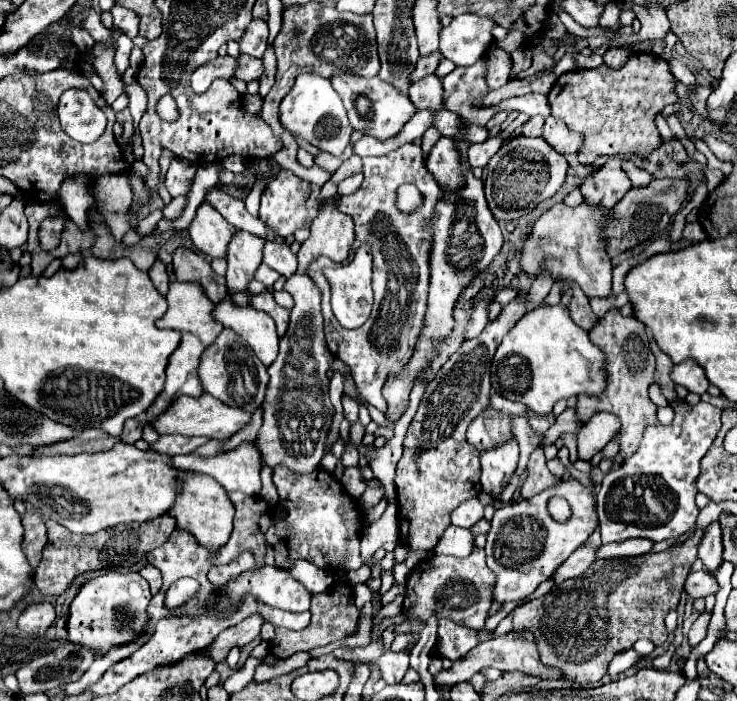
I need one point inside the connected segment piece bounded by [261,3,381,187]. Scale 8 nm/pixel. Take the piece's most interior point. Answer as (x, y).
(344, 42)

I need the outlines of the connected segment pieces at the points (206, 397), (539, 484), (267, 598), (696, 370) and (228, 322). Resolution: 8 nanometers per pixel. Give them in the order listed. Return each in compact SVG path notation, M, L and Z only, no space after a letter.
M203 393L201 397L179 397L175 405L171 405L159 419L155 421L155 431L165 435L165 433L179 433L179 435L201 435L207 439L229 439L233 437L243 425L251 421L251 413L245 413L243 409L229 407L221 403L219 399L211 397L209 393Z
M541 447L531 453L527 469L529 469L529 477L527 477L527 481L525 481L523 489L521 489L521 497L525 497L525 499L533 497L533 495L537 495L537 493L541 493L541 491L545 491L549 487L555 487L561 481L561 477L549 473Z
M261 567L241 575L225 587L225 593L235 603L239 603L243 593L251 593L261 601L285 611L307 611L311 599L311 593L299 581L295 581L295 577L275 567Z
M681 361L679 365L673 365L671 381L687 387L691 393L697 393L697 395L705 393L709 387L709 381L705 377L703 367L695 361Z
M227 295L215 305L213 317L241 335L265 367L275 361L279 337L275 331L275 321L267 317L267 313L257 311L255 307L235 307L231 303L231 295Z

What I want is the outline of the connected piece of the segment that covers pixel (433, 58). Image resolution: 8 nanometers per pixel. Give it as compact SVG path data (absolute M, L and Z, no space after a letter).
M439 51L431 53L429 57L419 59L419 61L415 63L413 73L411 73L411 83L413 83L413 81L419 81L419 79L423 79L423 77L427 77L427 75L431 75L431 73L437 69L439 59L441 59L441 53L439 53Z

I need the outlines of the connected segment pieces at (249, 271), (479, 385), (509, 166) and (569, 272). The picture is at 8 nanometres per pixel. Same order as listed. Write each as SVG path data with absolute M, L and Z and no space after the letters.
M237 231L231 239L227 251L227 287L231 293L247 293L247 285L253 281L255 269L261 265L263 245L265 241L259 241L259 237L251 237L251 233L245 231Z
M525 293L505 305L501 315L491 321L477 339L465 341L459 351L451 355L423 393L421 405L403 439L403 457L395 473L399 541L413 551L433 551L443 531L451 525L451 511L481 493L479 453L467 443L465 431L489 405L489 365L501 339L527 313L527 305Z
M515 137L491 157L487 167L489 175L485 179L485 197L493 217L497 221L515 221L561 189L569 165L565 157L551 149L551 145L541 137Z
M565 203L555 205L537 219L531 237L525 241L521 269L529 275L539 275L543 269L547 269L553 273L555 281L561 277L575 277L575 283L589 299L609 297L613 267L609 255L605 253L605 241L599 237L599 221L605 221L607 213L607 209L589 207L587 203L579 207L567 207Z

